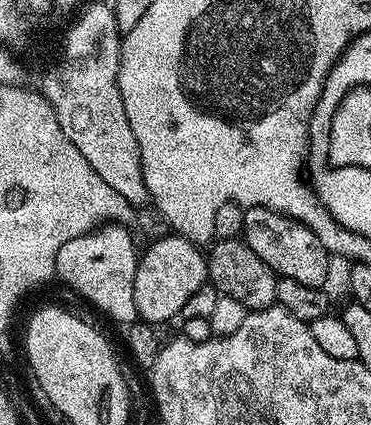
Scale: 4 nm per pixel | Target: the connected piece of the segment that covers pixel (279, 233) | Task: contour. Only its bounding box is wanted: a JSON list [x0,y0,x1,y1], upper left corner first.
[243,206,327,287]

